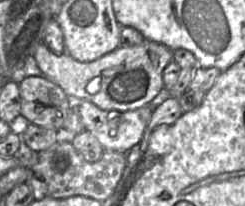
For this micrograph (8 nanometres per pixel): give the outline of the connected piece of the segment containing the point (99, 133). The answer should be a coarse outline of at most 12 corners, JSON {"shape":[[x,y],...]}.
{"shape":[[74,102],[85,131],[104,150],[127,153],[138,145],[154,105],[102,110]]}

